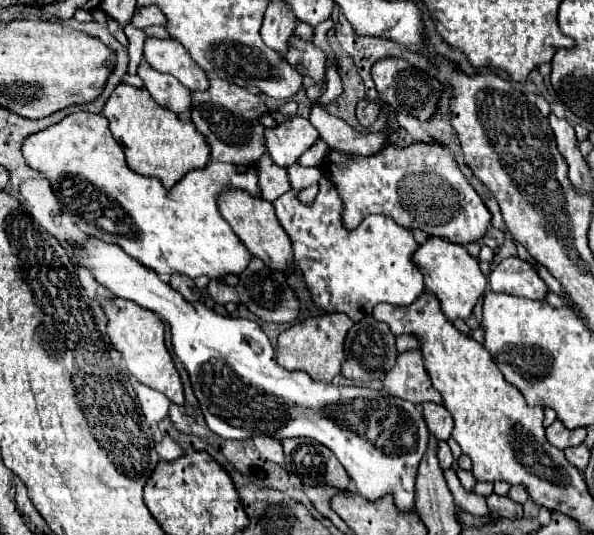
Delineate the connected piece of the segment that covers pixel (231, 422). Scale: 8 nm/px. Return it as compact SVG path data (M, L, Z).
M86 237L84 243L74 245L72 257L76 259L78 267L88 269L96 279L96 283L104 285L116 297L136 301L138 305L154 311L164 321L168 321L172 331L174 355L182 361L184 369L188 371L194 395L200 403L206 423L216 435L224 439L250 439L256 435L266 435L274 439L286 439L286 437L316 439L338 457L338 461L344 465L350 479L358 487L358 493L364 499L376 501L382 495L392 493L394 503L396 507L400 507L400 511L414 509L416 471L422 461L424 449L428 447L428 437L430 437L418 405L412 405L404 399L396 399L386 391L316 383L304 371L290 373L286 369L280 369L280 365L276 363L276 355L270 345L270 339L266 337L266 333L260 329L256 321L226 317L208 309L200 301L194 301L194 303L186 301L176 289L170 287L170 283L164 283L156 271L124 255L120 245L104 243L96 237Z

